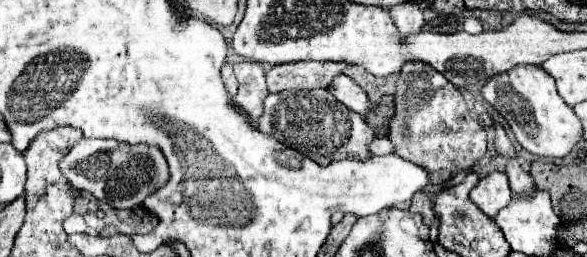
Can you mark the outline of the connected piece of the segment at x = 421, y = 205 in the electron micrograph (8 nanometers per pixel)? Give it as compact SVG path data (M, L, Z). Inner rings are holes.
M424 191L416 193L414 199L412 199L412 205L410 205L410 211L416 211L416 213L422 213L426 225L432 225L432 219L434 219L434 211L432 211L432 201L428 199L428 195Z

